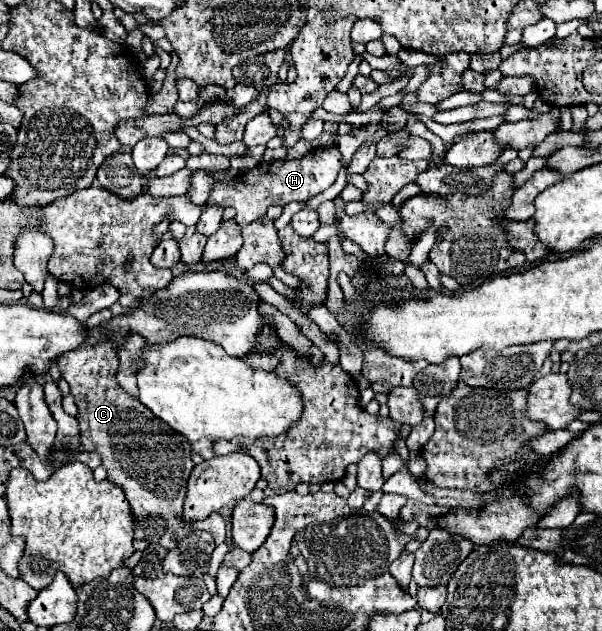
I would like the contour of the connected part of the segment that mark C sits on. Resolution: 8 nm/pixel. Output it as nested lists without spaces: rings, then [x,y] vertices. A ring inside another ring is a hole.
[[[84,343],[84,347],[64,353],[58,367],[76,399],[82,451],[96,451],[108,471],[106,479],[124,491],[134,517],[134,539],[158,543],[166,549],[176,547],[192,531],[182,519],[186,483],[194,467],[192,445],[152,415],[138,397],[124,393],[116,381],[118,357],[112,343],[94,343],[92,347]]]

